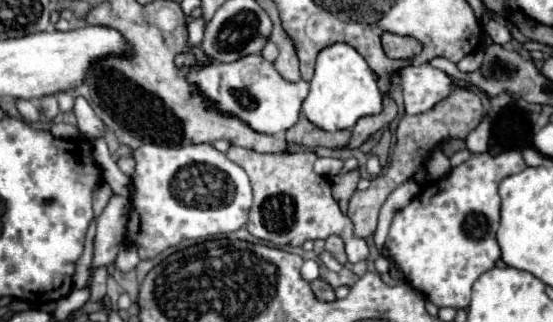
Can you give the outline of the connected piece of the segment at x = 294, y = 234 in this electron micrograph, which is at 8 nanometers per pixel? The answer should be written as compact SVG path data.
M233 145L227 151L227 157L247 171L253 185L253 207L247 223L251 235L263 241L271 241L277 247L299 247L307 239L315 241L327 239L329 235L339 235L347 245L347 257L351 263L367 259L369 247L365 239L353 237L353 223L339 211L339 205L331 195L329 181L313 171L317 155L309 151L295 151L291 155L257 153Z

